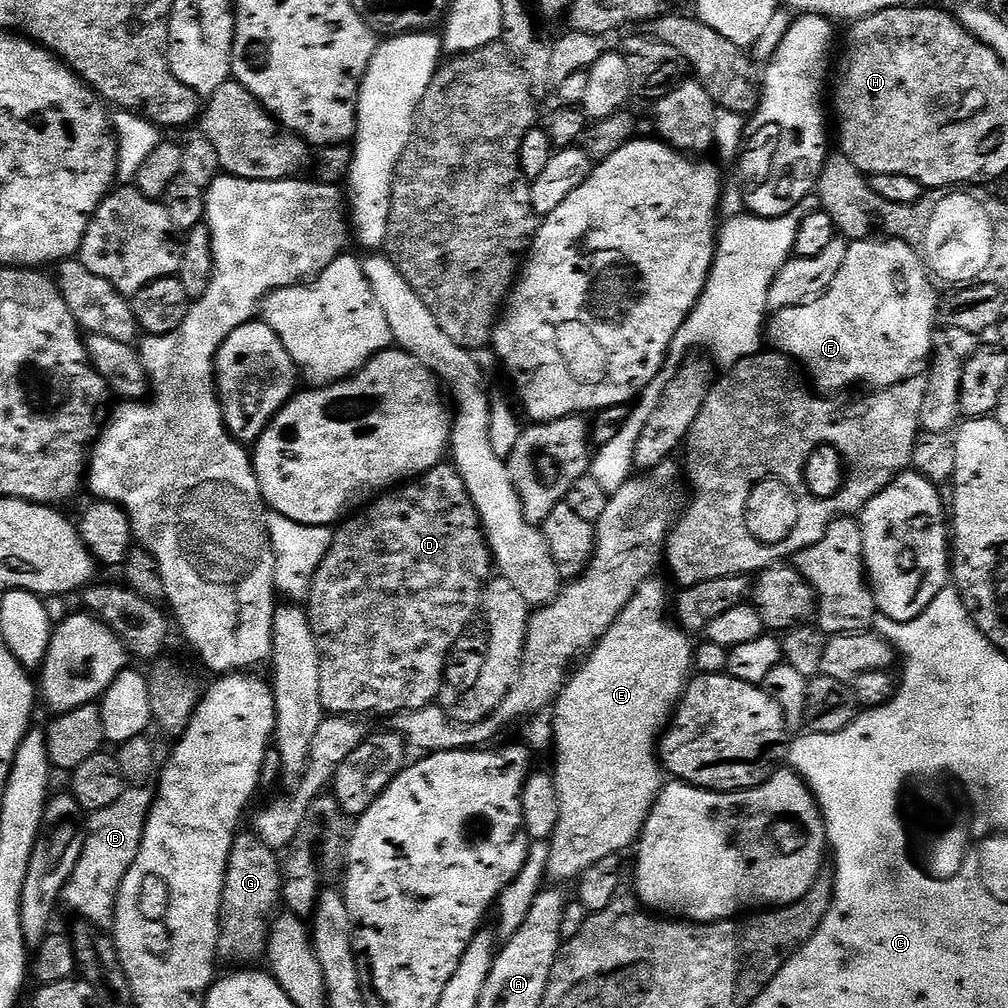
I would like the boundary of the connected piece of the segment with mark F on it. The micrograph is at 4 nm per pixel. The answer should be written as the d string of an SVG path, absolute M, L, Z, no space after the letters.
M869 238L866 240L858 240L849 243L848 253L846 254L846 262L842 262L842 270L838 270L838 274L834 278L834 282L830 282L830 286L822 295L816 299L808 301L807 304L799 304L798 306L790 306L783 308L781 312L772 312L770 319L766 324L766 340L775 351L784 353L785 356L792 357L793 361L805 373L806 371L812 375L811 383L815 385L821 393L824 394L840 394L845 390L852 390L855 384L865 384L863 387L868 390L885 388L886 386L894 386L903 380L909 380L911 376L921 375L920 367L929 363L934 347L934 339L932 340L932 331L938 325L938 296L936 300L936 292L933 281L929 279L929 271L924 266L924 261L916 255L915 250L911 246L904 243L903 240L894 240L891 238Z

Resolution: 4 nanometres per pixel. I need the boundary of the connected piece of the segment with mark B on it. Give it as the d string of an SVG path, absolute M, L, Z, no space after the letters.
M136 784L127 787L122 796L104 810L89 815L86 824L86 842L81 858L63 893L63 901L87 923L101 930L110 930L116 918L116 902L120 886L130 866L134 864L145 824L155 800L155 787L150 784Z

